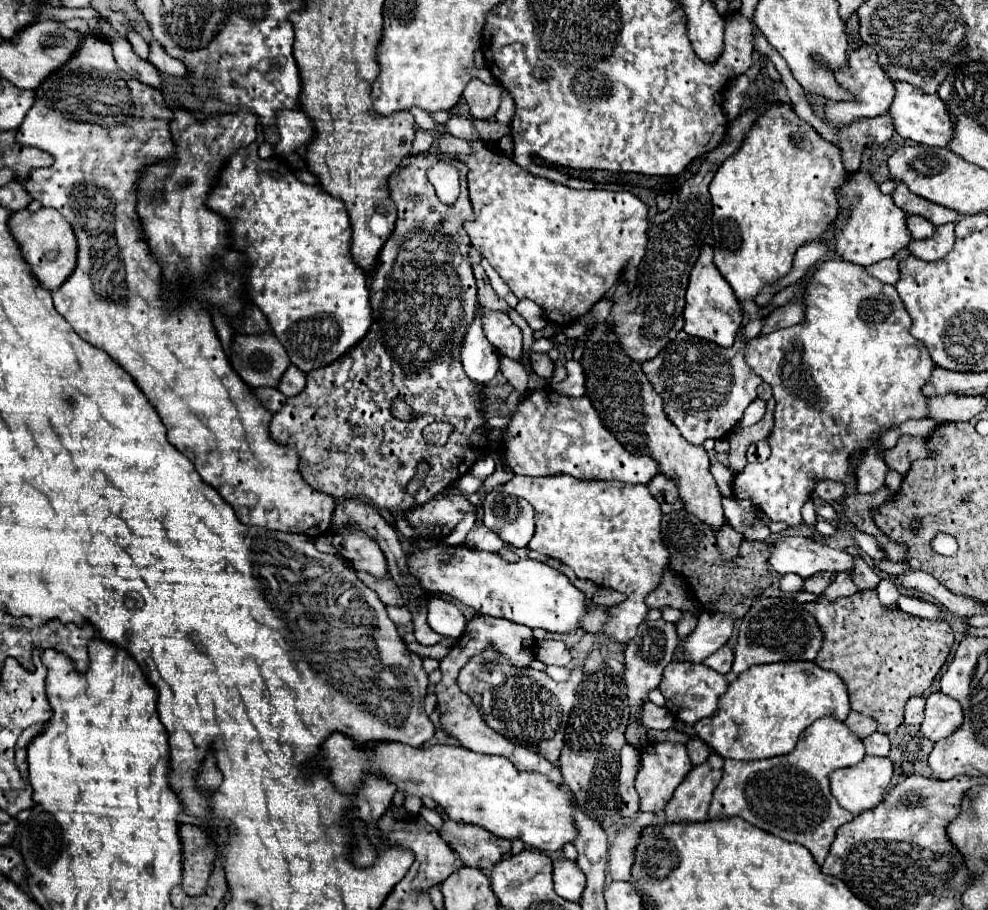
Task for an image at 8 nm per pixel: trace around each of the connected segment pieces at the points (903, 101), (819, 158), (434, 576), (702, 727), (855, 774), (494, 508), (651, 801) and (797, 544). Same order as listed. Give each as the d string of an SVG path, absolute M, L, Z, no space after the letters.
M895 82L897 88L897 96L889 108L893 122L895 122L895 130L901 138L909 138L917 144L925 144L925 146L941 146L945 148L951 138L953 138L953 122L951 116L945 108L945 104L941 102L941 98L937 94L925 94L923 90L905 84L905 82Z
M779 102L759 114L755 128L747 132L743 148L729 156L709 184L713 202L715 266L731 284L737 298L755 298L767 284L775 284L789 274L793 254L809 240L819 240L837 216L837 188L847 178L837 146L825 142L807 122L803 122L791 104Z
M439 542L427 550L413 550L407 556L407 566L411 566L411 574L421 582L426 595L449 594L477 614L505 618L529 628L567 634L579 628L581 616L589 610L585 594L577 590L567 576L529 558L509 564L495 552L483 552L465 544L449 548L445 542Z
M777 662L777 664L763 664L753 666L747 672L739 674L729 686L723 696L719 696L719 708L709 718L699 720L693 730L695 734L711 746L721 758L731 760L759 760L771 758L779 754L793 752L801 732L823 716L833 716L837 720L845 720L849 714L849 696L847 686L835 672L819 668L815 662Z
M865 756L859 764L851 768L831 772L831 794L845 810L857 816L865 810L875 808L883 800L891 776L893 764L889 758Z
M493 490L483 498L483 524L503 542L515 548L527 548L535 532L535 512L527 500Z
M649 742L641 754L641 768L635 778L635 790L641 798L643 812L661 812L665 804L671 800L675 788L683 782L683 778L691 770L691 760L687 756L687 748L683 744L673 742Z
M791 536L773 544L769 566L779 574L797 574L803 580L819 572L843 572L853 568L853 558L811 538Z

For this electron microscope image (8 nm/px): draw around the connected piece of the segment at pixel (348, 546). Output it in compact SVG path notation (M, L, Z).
M339 532L339 536L333 536L333 546L351 566L365 570L375 578L387 578L389 570L385 556L371 536L363 536L363 532Z

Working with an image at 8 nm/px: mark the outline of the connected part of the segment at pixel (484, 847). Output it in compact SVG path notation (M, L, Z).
M445 820L441 830L441 838L455 850L465 866L475 866L481 870L493 868L501 856L511 850L511 842L497 838L485 828L473 824L455 824L453 820Z

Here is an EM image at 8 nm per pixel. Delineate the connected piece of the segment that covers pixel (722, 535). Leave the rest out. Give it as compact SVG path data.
M723 526L719 532L717 532L717 548L723 556L725 562L731 562L739 556L739 546L741 546L741 534L735 532L731 526Z

